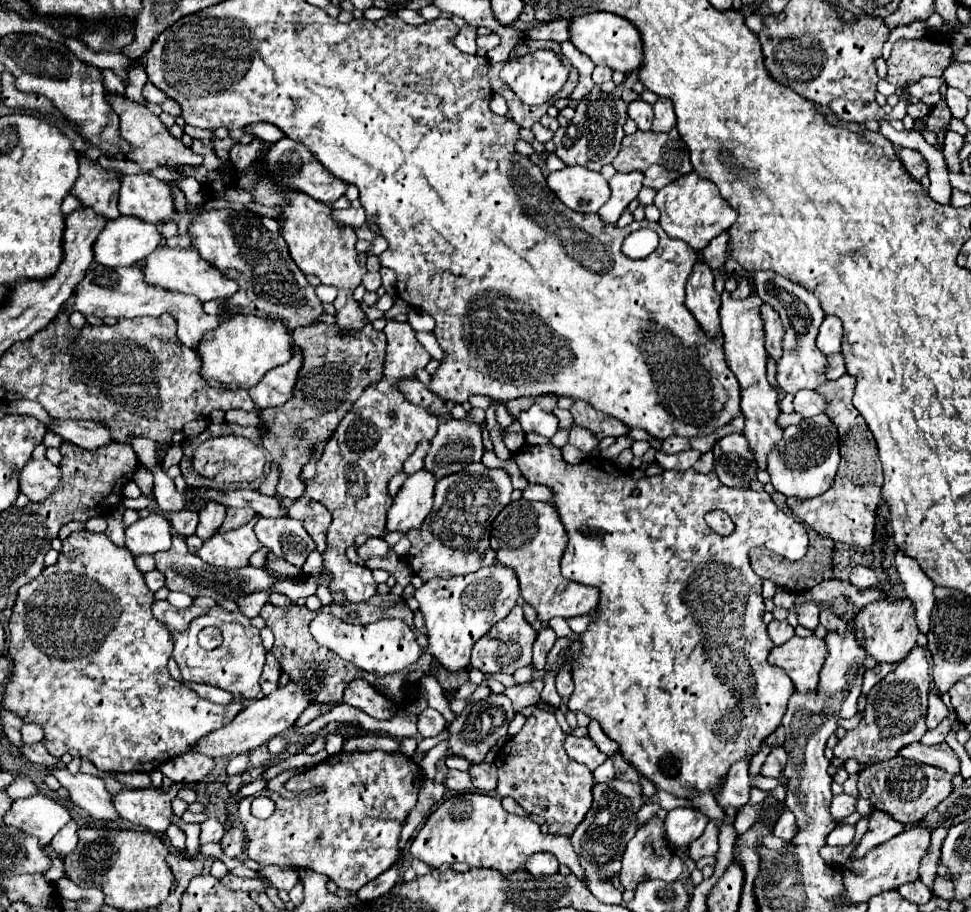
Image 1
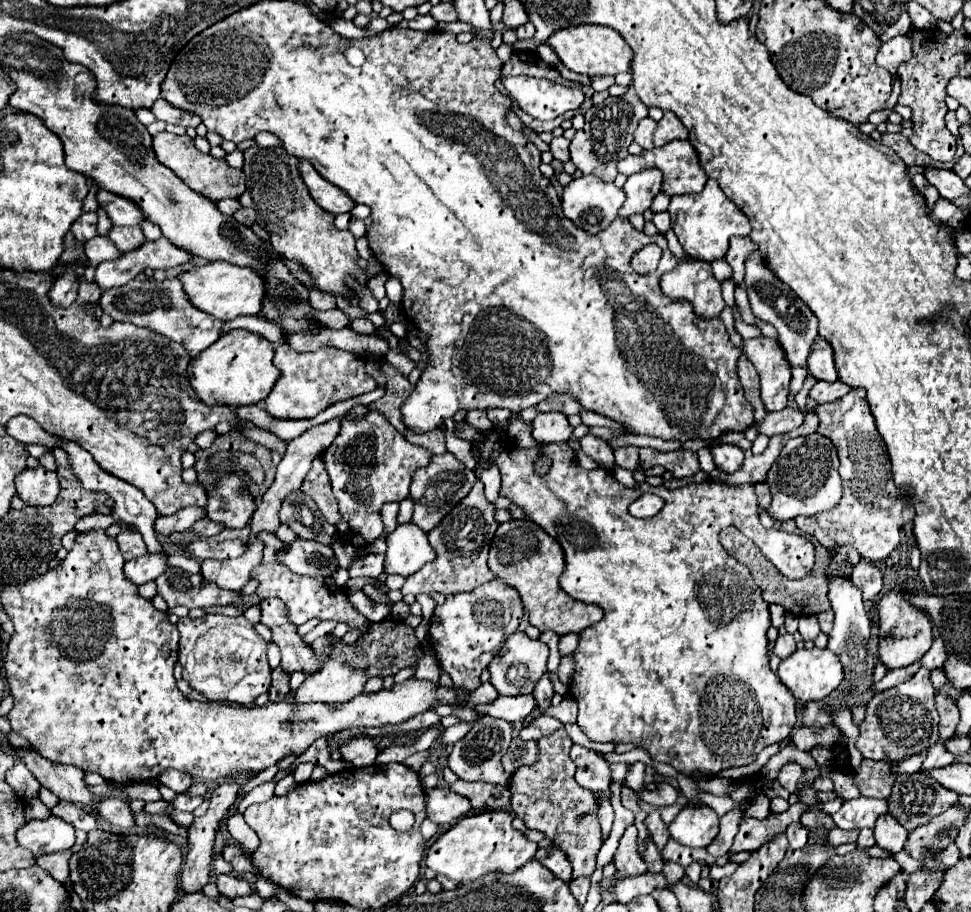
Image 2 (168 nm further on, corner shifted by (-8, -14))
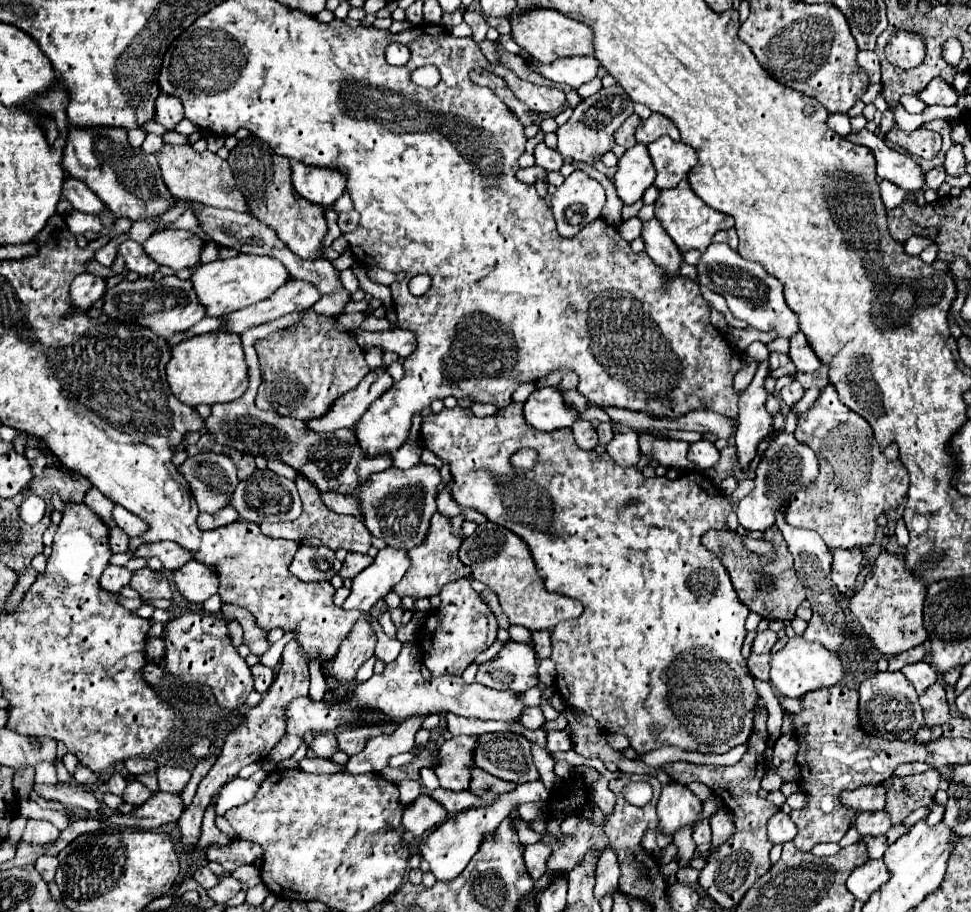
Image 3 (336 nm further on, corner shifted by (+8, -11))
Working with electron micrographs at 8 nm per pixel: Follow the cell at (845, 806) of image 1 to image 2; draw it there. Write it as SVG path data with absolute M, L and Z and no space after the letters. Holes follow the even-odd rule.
M858 796L854 800L846 800L838 812L832 814L832 820L838 828L852 830L852 828L874 828L878 816L888 812L888 802L878 798Z

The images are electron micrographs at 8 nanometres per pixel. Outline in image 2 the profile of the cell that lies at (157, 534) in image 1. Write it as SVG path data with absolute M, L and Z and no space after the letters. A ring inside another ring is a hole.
M144 554L136 560L130 560L124 564L124 576L132 584L140 586L150 580L156 580L162 572L166 572L166 554Z

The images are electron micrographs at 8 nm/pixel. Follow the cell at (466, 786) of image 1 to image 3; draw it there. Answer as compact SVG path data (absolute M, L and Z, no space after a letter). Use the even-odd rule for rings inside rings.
M420 795L410 803L410 807L406 807L402 823L414 837L422 837L424 833L438 827L446 817L448 811L438 801L434 801L430 795Z

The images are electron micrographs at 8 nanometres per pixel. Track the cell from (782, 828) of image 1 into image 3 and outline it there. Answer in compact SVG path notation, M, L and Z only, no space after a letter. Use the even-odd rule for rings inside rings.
M778 811L770 821L768 821L768 839L772 843L786 843L796 837L796 825L792 823L790 815L784 811Z

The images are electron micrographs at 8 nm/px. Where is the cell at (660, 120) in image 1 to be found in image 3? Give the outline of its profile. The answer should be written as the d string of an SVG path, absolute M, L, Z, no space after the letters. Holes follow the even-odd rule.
M652 113L636 129L636 139L640 143L652 143L652 141L656 141L662 135L670 135L674 141L680 139L680 133L678 133L676 125L668 117L660 115L660 113Z

